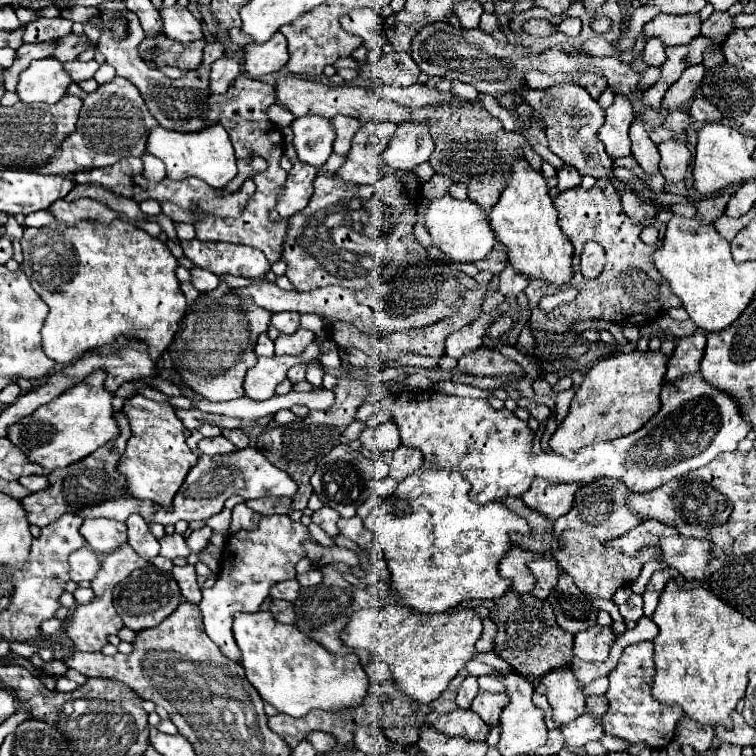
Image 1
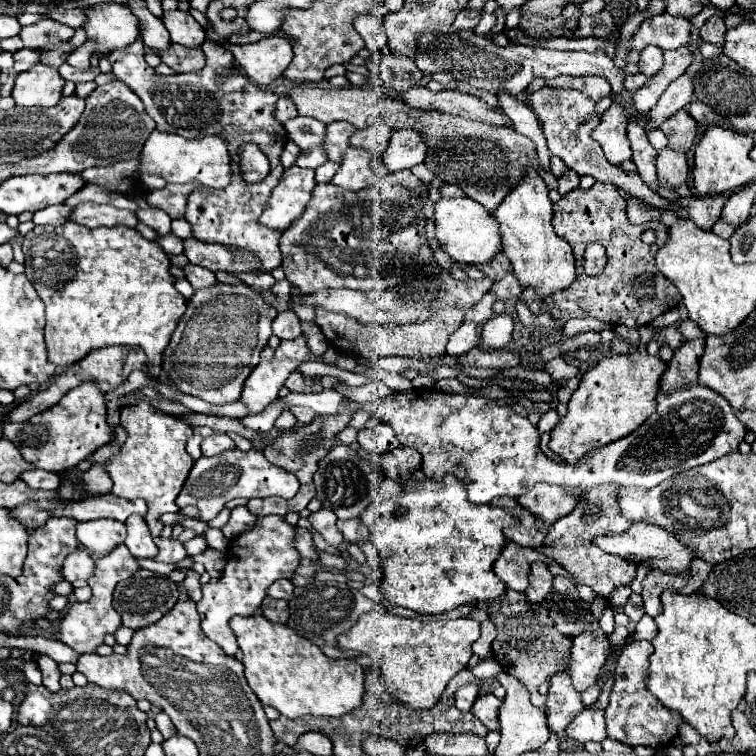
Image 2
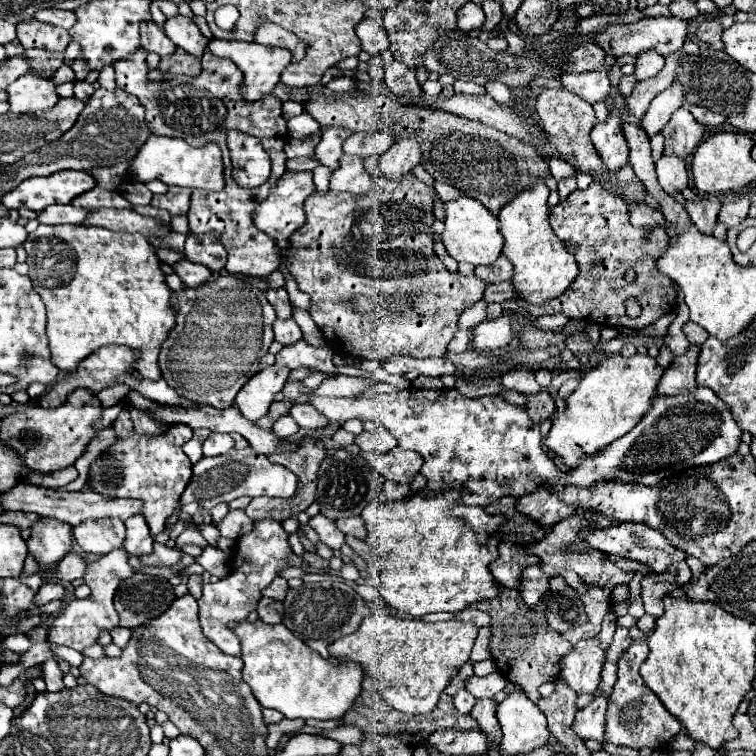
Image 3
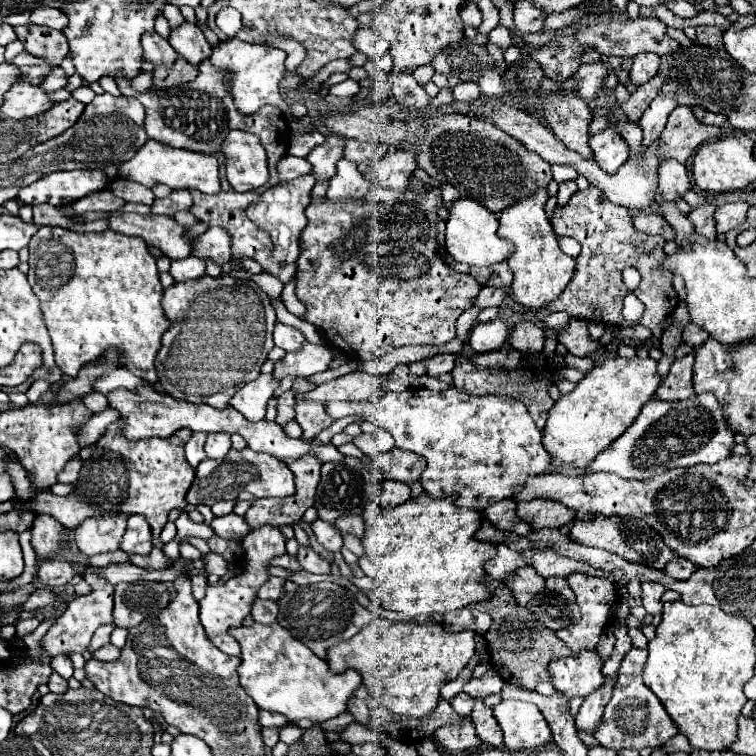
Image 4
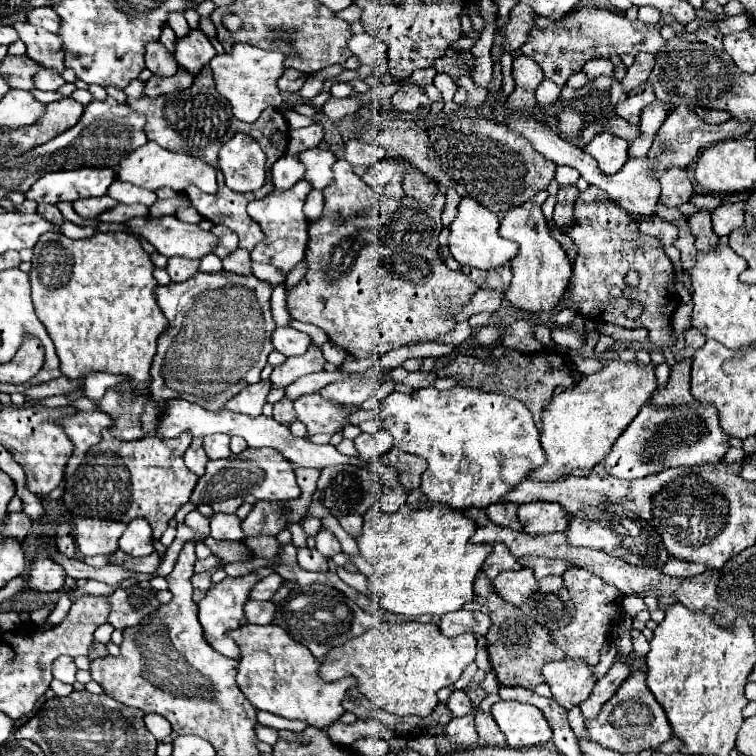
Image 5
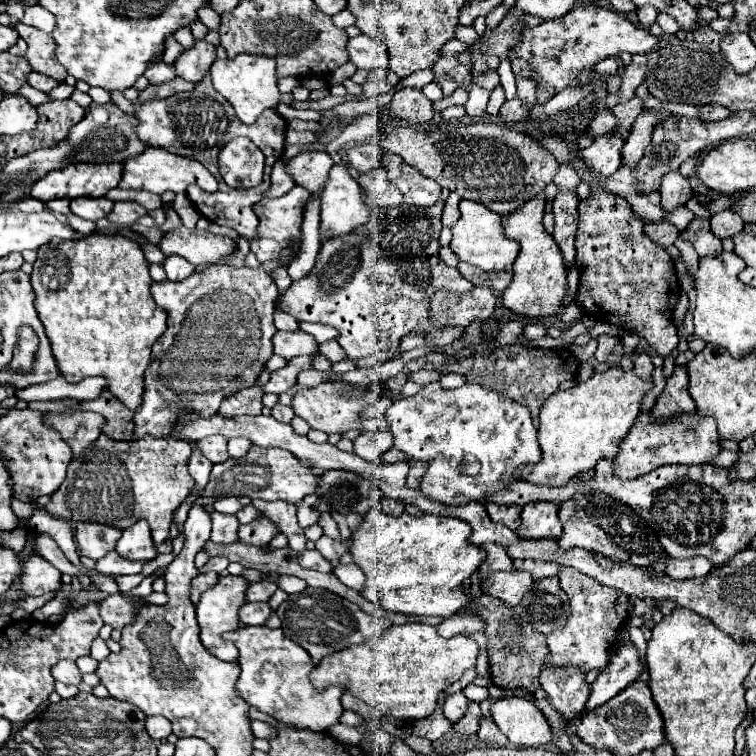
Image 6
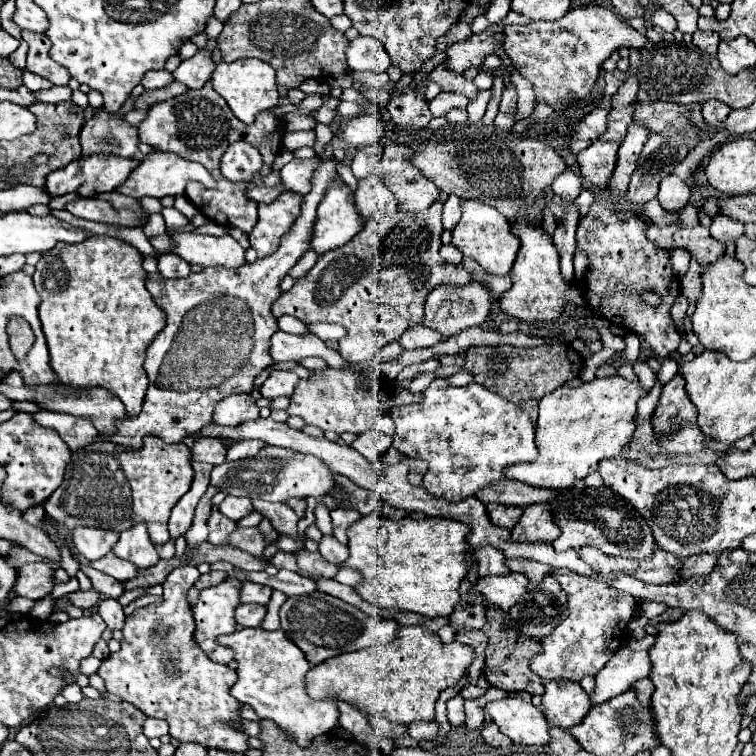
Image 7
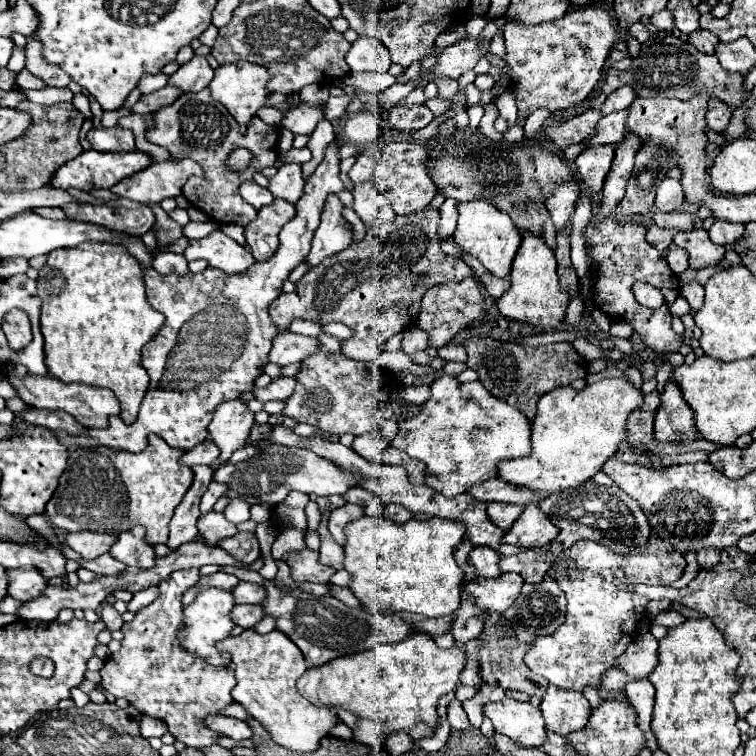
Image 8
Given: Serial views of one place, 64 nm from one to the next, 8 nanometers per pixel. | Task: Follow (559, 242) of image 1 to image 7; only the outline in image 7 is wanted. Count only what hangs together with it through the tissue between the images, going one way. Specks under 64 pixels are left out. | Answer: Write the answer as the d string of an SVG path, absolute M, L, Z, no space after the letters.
M534 204L534 208L530 208L530 216L526 220L518 220L512 224L512 232L516 232L514 236L520 240L520 250L518 250L518 258L512 266L512 288L506 290L500 298L500 308L518 318L518 320L528 320L528 322L546 322L546 320L556 320L566 302L584 302L580 292L576 288L572 288L560 274L560 256L558 250L554 248L554 242L550 238L550 234L546 234L542 230L542 222L540 222L540 212L542 208L538 204Z

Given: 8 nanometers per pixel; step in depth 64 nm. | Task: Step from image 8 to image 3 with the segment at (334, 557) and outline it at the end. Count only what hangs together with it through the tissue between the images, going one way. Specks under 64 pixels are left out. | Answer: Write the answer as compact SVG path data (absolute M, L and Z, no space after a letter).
M316 514L310 518L308 522L320 536L320 542L324 542L328 548L332 550L338 550L342 544L344 544L344 534L336 528L336 522L326 518L324 514Z

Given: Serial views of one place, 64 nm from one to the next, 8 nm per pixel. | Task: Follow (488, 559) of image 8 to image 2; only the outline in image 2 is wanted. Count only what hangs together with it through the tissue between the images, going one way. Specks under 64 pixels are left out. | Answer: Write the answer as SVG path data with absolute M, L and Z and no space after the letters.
M508 540L500 558L494 564L494 572L510 590L526 592L526 588L530 586L530 564L538 560L546 560L540 550L524 548Z

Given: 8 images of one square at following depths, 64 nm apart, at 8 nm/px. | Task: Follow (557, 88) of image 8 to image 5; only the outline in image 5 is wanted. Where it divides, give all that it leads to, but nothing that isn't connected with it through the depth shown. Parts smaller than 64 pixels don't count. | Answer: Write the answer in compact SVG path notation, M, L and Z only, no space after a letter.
M596 8L574 10L556 28L534 28L528 42L522 46L522 54L534 58L544 76L560 86L564 86L570 74L580 72L592 58L608 58L612 54L636 56L638 52L658 54L662 50L666 50L666 40L662 38L658 24L644 24L640 20L632 22L624 14Z

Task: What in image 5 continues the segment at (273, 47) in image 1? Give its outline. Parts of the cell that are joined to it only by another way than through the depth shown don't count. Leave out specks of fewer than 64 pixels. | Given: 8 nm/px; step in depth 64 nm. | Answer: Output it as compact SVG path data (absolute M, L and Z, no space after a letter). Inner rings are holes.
M238 42L232 46L230 52L216 54L210 60L210 68L214 72L214 82L218 86L218 92L222 92L222 96L230 100L232 112L238 120L254 122L264 108L268 108L268 106L282 108L284 106L284 100L276 86L278 78L284 72L284 54L282 52L262 50L262 48L254 48L250 44ZM284 108L282 112L284 112L284 118L288 120L288 126L290 126L292 130L294 130L294 128L302 128L302 126L314 124L312 118L304 118L304 116L300 116L298 112L294 112L294 110L290 110L290 108Z

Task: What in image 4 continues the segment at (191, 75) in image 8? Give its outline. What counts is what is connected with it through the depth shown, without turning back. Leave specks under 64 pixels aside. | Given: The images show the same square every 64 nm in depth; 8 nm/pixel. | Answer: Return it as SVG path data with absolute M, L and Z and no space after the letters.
M182 22L180 26L172 28L170 32L172 48L192 64L200 64L204 58L210 56L210 44L206 42L204 34L196 24Z

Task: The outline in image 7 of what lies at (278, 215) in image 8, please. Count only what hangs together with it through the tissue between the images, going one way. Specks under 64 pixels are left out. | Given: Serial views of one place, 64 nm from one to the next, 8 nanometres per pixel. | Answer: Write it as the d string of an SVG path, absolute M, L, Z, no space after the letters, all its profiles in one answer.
M286 192L272 204L258 204L258 224L250 232L250 244L258 252L258 258L266 258L278 250L280 238L290 230L298 212L302 196Z

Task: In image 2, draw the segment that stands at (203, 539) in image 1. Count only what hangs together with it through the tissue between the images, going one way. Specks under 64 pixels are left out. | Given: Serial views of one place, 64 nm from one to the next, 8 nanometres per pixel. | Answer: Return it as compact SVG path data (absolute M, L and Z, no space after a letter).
M196 534L192 540L184 542L184 548L188 552L188 556L196 556L196 554L202 554L206 550L206 536L204 534Z

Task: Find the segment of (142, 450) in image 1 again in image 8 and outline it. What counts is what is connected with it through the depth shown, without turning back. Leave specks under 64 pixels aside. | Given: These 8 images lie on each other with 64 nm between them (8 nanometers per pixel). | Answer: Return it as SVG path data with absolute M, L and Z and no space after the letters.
M150 434L142 454L116 448L78 448L68 458L60 486L46 504L48 520L66 532L94 530L120 534L136 524L146 528L148 544L168 540L168 522L174 508L192 484L192 470L180 464L182 450L170 448L160 436Z

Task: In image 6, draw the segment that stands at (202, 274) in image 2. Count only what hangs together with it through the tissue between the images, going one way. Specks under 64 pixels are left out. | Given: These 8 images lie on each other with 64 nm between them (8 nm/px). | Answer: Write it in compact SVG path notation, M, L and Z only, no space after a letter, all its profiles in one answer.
M178 256L166 258L166 260L162 262L162 268L166 270L168 280L184 280L184 278L188 278L188 276L196 270L190 262L186 262L186 260L178 258Z

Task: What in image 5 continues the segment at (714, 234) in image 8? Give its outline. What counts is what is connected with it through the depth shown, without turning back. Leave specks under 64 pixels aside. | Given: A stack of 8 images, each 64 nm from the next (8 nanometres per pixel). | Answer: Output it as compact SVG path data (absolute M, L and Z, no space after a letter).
M744 202L724 204L724 206L718 206L716 210L712 210L712 224L714 224L714 232L718 236L730 234L736 228L740 228L744 224Z

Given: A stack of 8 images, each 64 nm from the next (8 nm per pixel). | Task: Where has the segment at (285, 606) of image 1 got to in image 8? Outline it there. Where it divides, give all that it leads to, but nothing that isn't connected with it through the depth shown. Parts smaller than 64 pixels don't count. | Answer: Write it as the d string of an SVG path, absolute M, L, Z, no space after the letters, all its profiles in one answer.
M256 604L234 606L234 610L232 610L232 622L238 624L238 626L242 626L244 630L246 628L254 628L262 618L264 618L262 606L256 606Z

